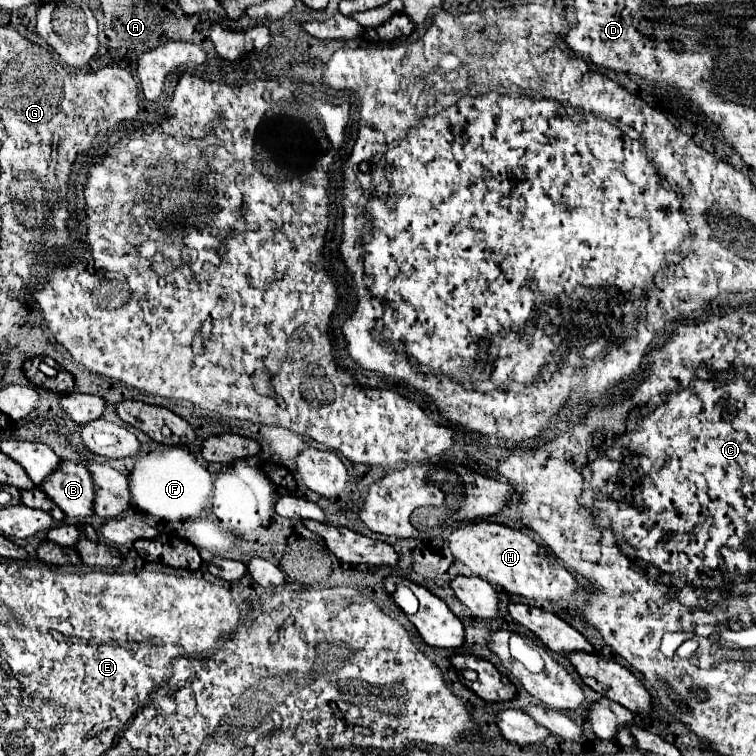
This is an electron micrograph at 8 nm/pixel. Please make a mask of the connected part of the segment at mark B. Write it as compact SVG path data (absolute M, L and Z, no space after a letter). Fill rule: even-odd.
M62 461L62 465L40 485L40 489L70 519L94 515L94 479L84 465Z

